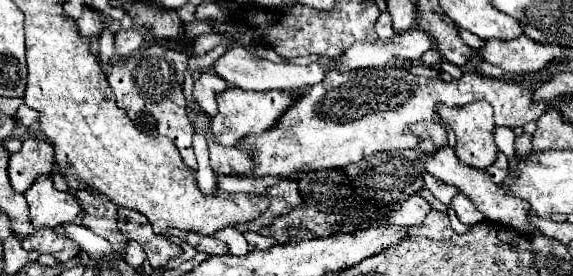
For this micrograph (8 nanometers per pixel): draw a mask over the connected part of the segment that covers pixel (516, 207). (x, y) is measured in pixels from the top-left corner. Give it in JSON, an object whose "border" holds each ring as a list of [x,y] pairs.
{"border":[[[445,146],[441,150],[437,150],[435,154],[431,156],[421,156],[425,168],[429,174],[437,176],[439,180],[443,180],[445,184],[451,184],[451,186],[457,186],[465,196],[469,196],[473,200],[473,204],[485,214],[487,220],[493,220],[493,222],[501,222],[501,224],[507,224],[515,230],[521,230],[521,232],[527,232],[527,234],[539,234],[537,226],[531,222],[531,214],[527,212],[527,204],[523,200],[517,200],[517,196],[511,196],[509,192],[503,192],[499,188],[499,184],[495,184],[489,174],[485,170],[477,170],[477,168],[467,168],[467,164],[459,162],[459,158],[455,156],[453,148]]]}

